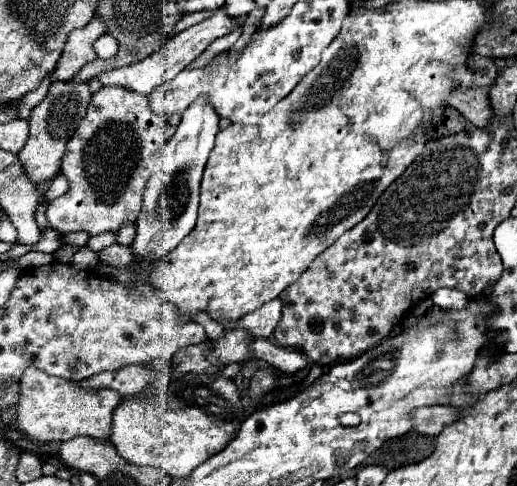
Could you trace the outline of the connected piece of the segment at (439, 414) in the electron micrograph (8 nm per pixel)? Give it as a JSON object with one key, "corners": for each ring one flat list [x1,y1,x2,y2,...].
{"corners":[[432,406,416,410,414,422,416,432,426,436,438,436,446,426,454,424,458,420,458,408,454,406]]}

